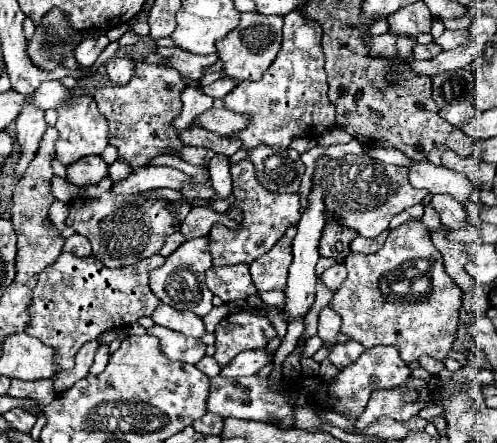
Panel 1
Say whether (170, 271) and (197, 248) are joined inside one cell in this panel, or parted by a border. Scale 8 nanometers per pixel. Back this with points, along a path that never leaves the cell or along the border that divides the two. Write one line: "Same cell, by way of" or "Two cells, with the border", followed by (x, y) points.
Same cell, by way of (181, 263)

